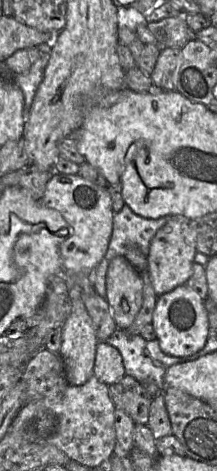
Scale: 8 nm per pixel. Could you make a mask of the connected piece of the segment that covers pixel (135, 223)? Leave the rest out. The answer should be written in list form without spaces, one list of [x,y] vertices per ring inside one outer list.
[[[127,205],[114,214],[107,252],[94,269],[94,289],[101,297],[106,298],[106,275],[112,259],[125,256],[131,247],[138,247],[147,256],[151,240],[170,218],[176,217],[143,218],[136,215]]]

